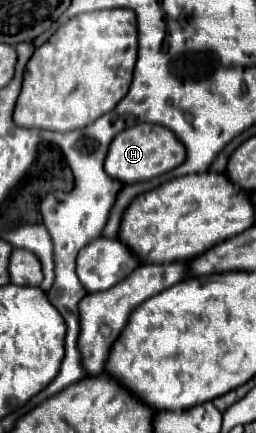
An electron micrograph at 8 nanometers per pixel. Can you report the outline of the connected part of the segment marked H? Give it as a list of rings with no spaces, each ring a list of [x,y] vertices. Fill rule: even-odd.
[[[135,124],[121,134],[115,136],[115,140],[109,146],[109,154],[105,160],[105,170],[111,178],[117,178],[125,184],[151,180],[153,176],[165,174],[175,170],[185,162],[185,146],[181,140],[165,126],[159,124]]]

